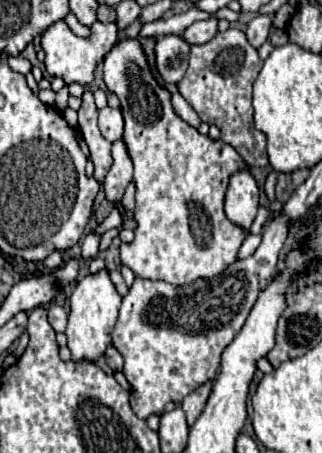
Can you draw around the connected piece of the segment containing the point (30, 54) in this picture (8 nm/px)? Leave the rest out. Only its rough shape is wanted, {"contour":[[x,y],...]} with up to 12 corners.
{"contour":[[32,43],[21,53],[33,66],[39,67],[45,78],[53,78],[47,74],[43,62],[37,59],[37,53]]}

